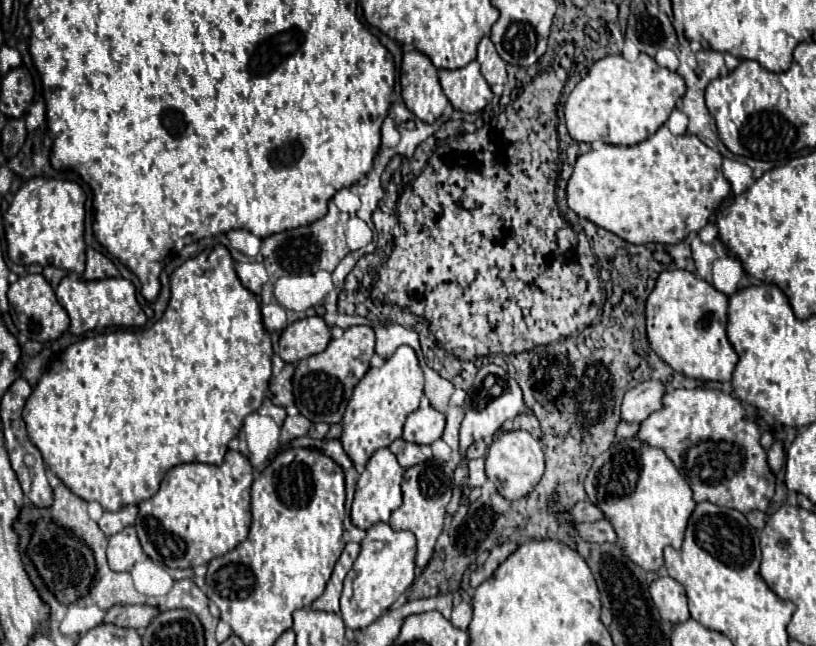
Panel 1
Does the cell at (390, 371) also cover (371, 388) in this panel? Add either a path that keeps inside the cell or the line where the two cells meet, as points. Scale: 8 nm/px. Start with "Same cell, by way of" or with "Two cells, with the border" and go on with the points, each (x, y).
Same cell, by way of (381, 389)

